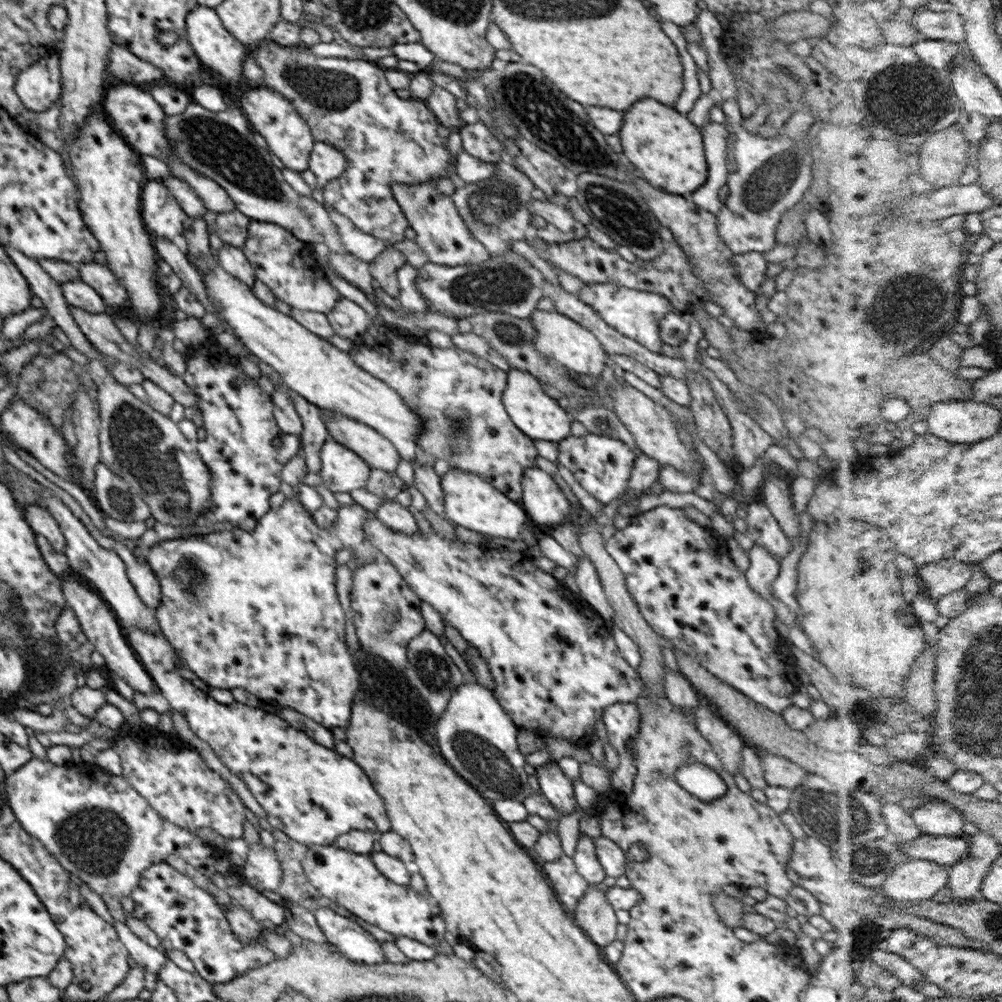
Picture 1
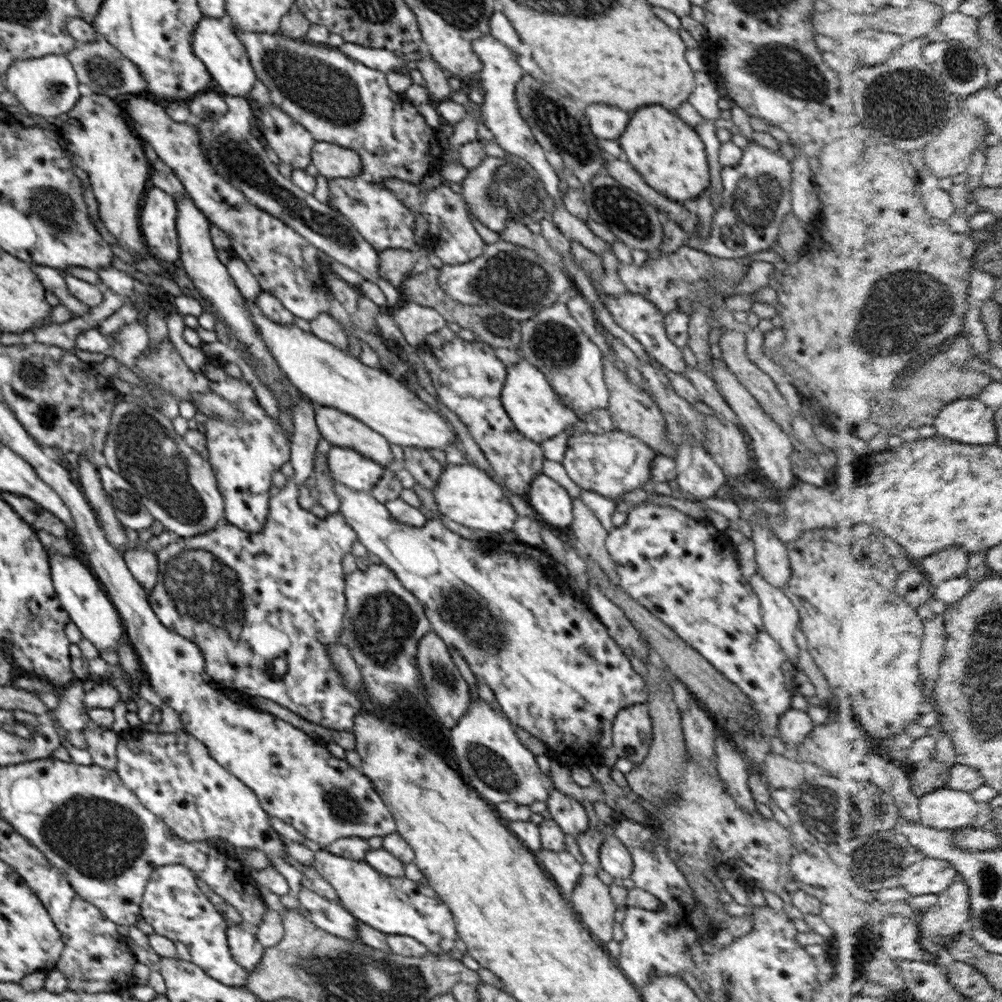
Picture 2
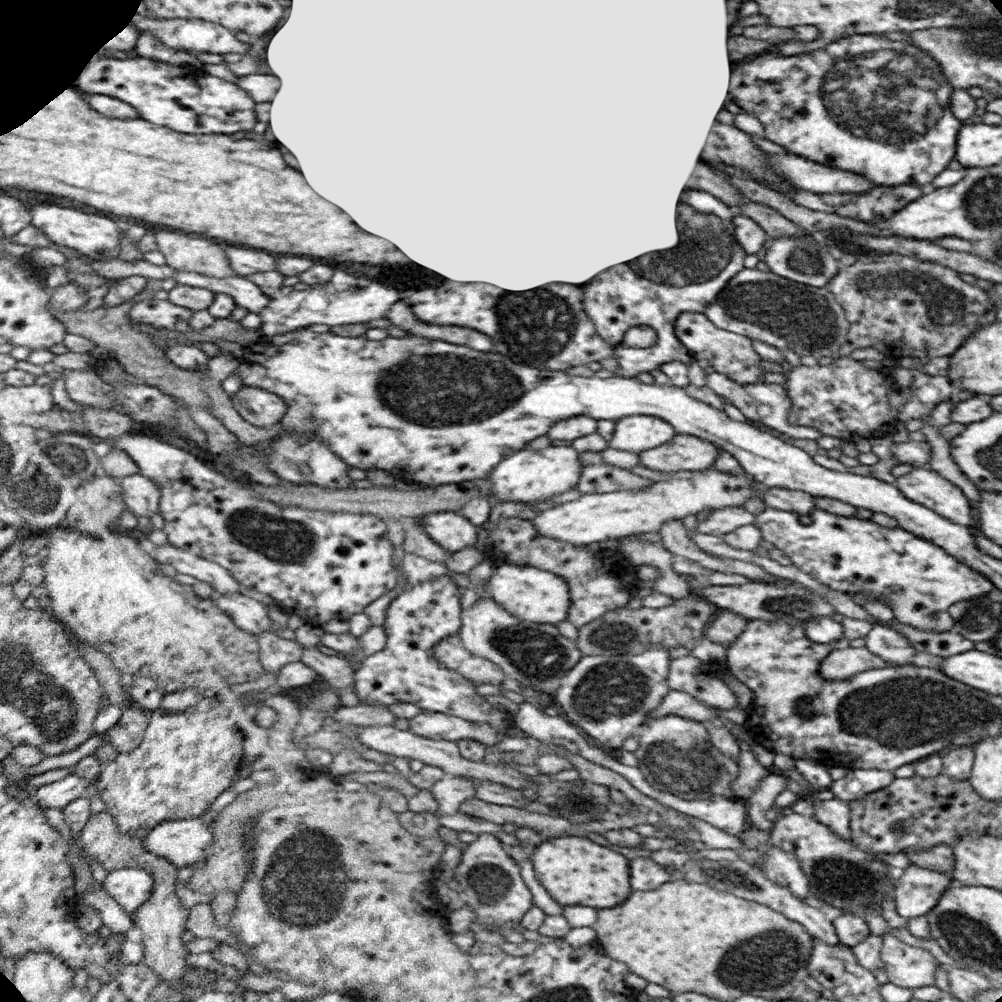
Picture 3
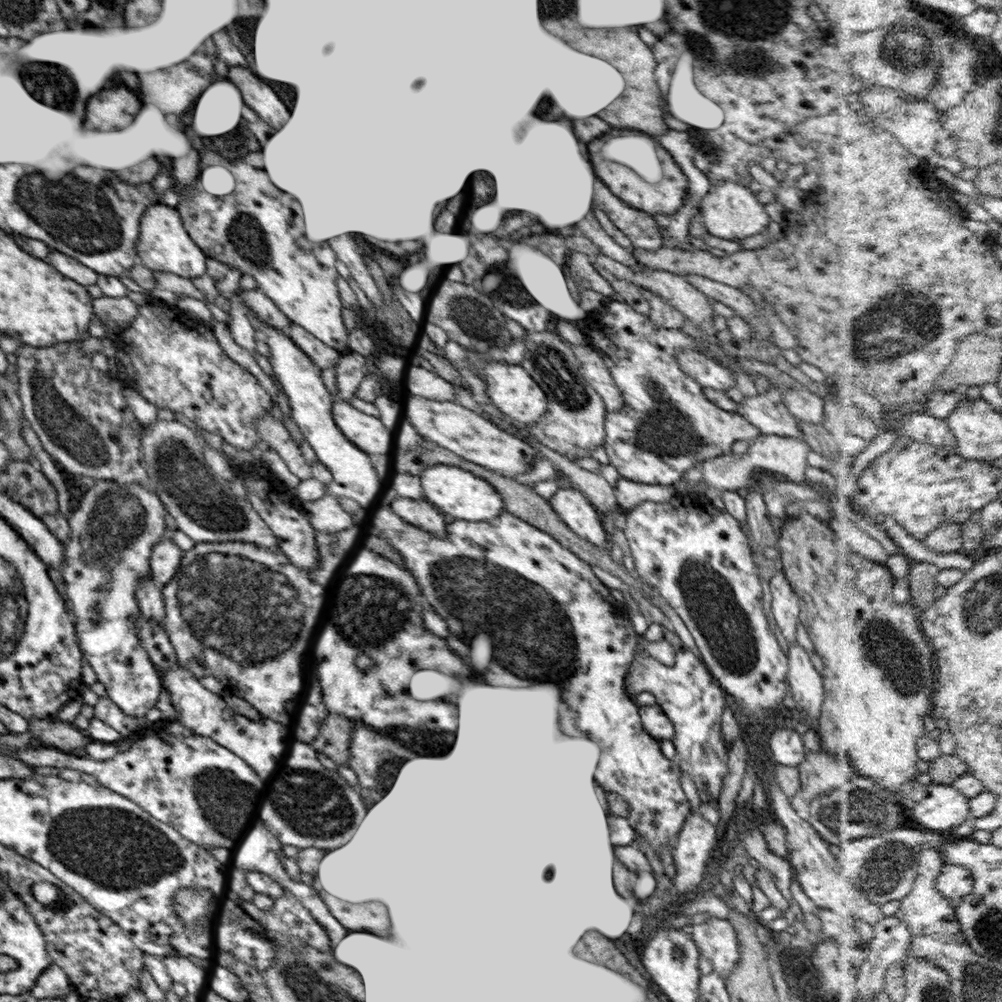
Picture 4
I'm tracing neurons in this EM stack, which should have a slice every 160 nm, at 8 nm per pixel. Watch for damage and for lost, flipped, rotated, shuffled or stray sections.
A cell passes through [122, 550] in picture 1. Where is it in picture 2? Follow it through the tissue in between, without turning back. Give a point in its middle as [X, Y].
[143, 563]

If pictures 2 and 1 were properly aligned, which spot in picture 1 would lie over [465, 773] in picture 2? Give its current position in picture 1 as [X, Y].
[465, 773]

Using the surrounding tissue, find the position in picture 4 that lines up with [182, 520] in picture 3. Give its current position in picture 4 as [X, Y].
[778, 697]

